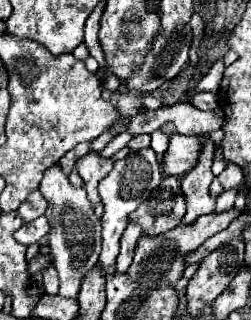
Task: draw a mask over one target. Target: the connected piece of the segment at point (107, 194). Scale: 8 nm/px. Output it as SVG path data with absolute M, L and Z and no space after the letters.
M150 147L142 149L140 153L130 153L122 161L116 161L110 175L100 181L98 189L104 203L104 217L102 217L102 253L98 265L106 277L116 273L116 257L120 249L120 237L128 225L126 223L128 213L132 213L140 205L140 201L144 201L144 197L148 197L148 193L160 185L160 181L162 181L160 165L156 153Z

